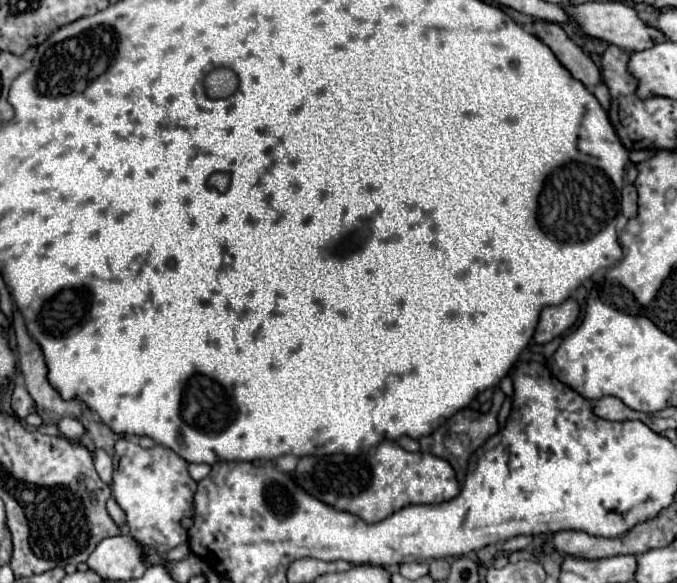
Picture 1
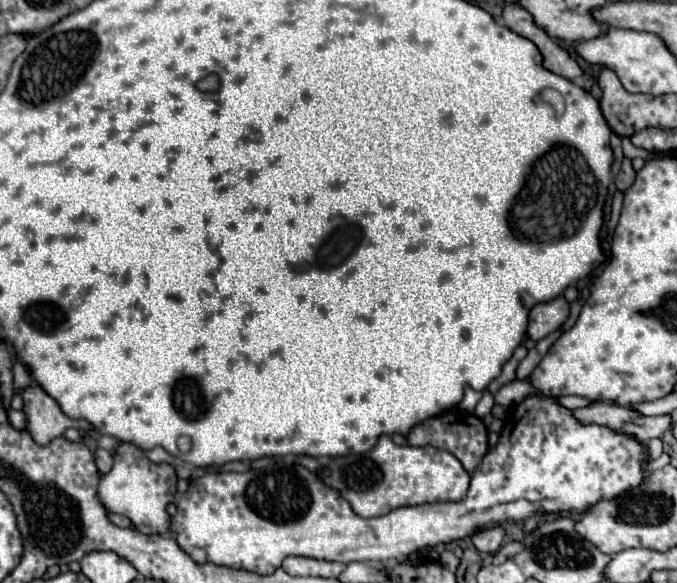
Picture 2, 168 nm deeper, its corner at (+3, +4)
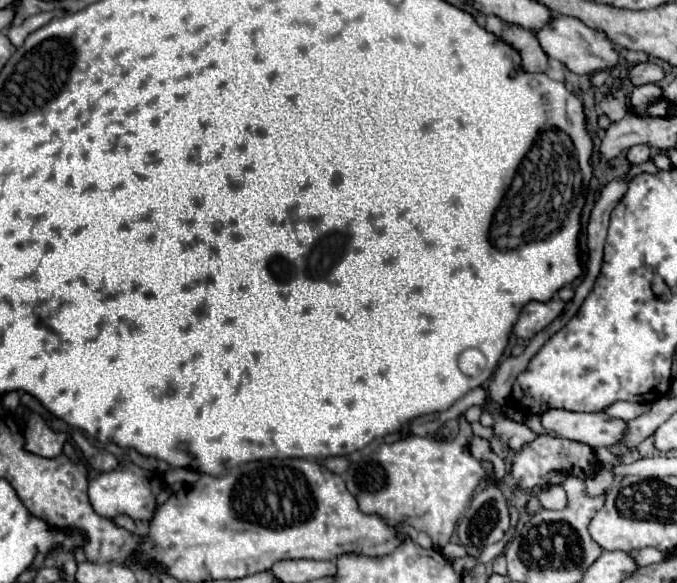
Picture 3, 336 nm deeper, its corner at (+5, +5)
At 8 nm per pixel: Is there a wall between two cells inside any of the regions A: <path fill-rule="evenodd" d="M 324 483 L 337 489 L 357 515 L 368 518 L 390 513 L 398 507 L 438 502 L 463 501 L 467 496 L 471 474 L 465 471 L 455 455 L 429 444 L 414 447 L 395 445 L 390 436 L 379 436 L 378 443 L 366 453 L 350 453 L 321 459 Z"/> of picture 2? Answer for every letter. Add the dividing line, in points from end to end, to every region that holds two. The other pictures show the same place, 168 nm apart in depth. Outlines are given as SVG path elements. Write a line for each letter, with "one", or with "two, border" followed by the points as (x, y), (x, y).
A: one

